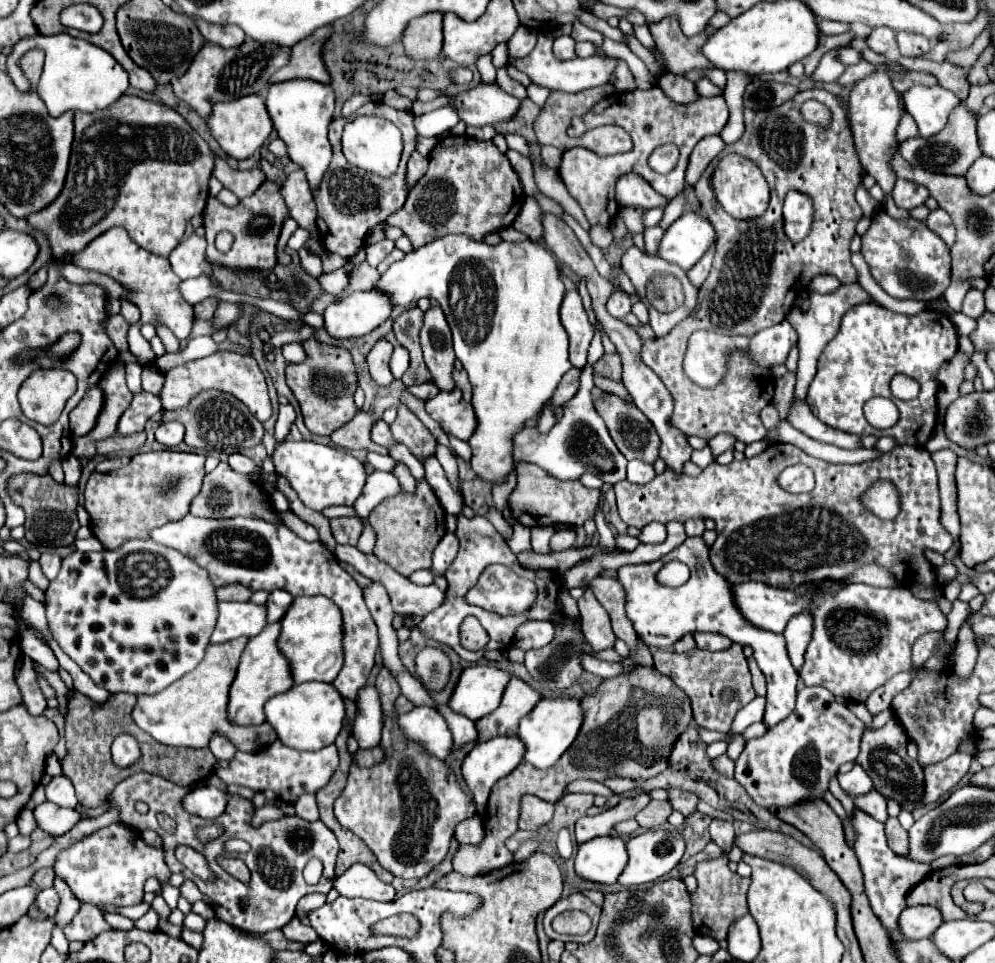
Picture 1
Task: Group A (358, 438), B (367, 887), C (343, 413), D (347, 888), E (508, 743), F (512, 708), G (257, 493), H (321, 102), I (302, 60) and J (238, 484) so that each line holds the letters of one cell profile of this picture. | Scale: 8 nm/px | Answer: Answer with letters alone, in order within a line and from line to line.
A
B D
C
E
F
G J
H
I

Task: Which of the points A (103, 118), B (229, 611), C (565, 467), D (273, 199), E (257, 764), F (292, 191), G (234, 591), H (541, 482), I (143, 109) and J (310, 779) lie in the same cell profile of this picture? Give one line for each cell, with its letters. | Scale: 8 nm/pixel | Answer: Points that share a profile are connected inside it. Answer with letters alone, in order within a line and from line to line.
A I
B
C
D
E J
F
G
H

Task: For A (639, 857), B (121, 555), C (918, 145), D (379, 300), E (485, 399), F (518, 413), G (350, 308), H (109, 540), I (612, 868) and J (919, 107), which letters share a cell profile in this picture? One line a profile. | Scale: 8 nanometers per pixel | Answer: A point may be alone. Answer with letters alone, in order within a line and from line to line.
A
B
C
D G
E F
H
I
J

